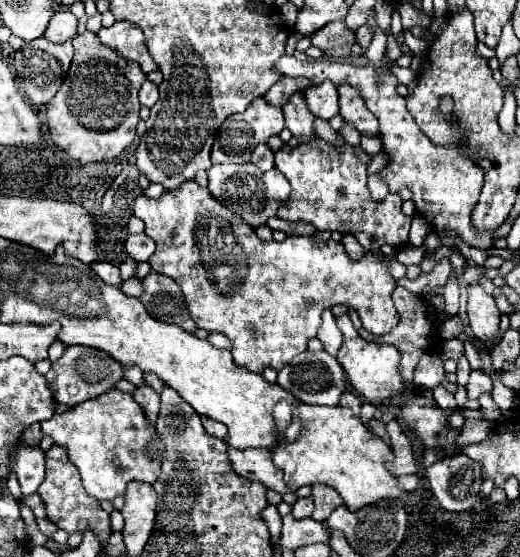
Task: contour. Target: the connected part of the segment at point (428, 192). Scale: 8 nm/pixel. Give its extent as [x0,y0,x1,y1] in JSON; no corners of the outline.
[278,55,494,249]

